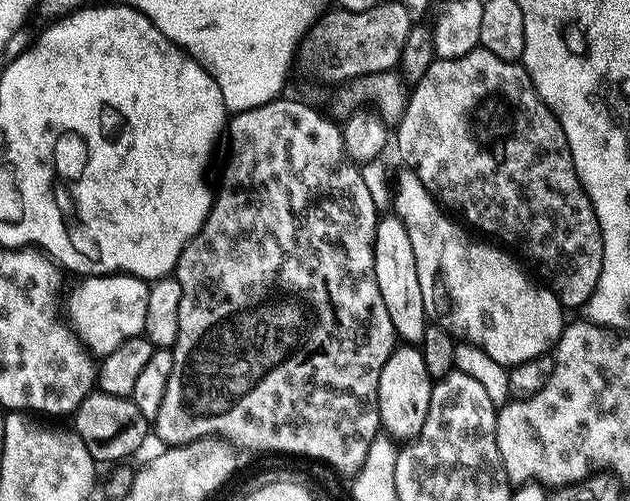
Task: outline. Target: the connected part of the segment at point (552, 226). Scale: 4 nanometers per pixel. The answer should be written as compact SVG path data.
M476 49L454 59L435 58L427 71L416 80L415 84L417 84L417 88L414 86L410 90L407 109L403 113L401 122L396 124L395 127L395 131L397 131L397 151L401 154L402 161L405 162L404 166L408 170L416 172L419 181L438 203L446 208L454 207L458 211L458 213L456 212L458 216L465 215L466 220L464 219L464 222L470 228L478 227L482 231L480 234L485 237L493 237L489 235L497 234L502 239L500 242L506 248L516 252L530 268L533 266L537 270L538 276L536 275L536 278L549 288L549 292L560 301L562 308L584 308L589 298L595 293L599 273L603 265L603 249L605 246L601 240L599 221L595 209L577 176L577 170L571 157L571 149L567 145L567 137L563 133L563 125L557 120L555 113L551 113L549 106L539 97L539 93L535 89L531 77L526 73L524 66L517 61L504 60L502 57L497 57L484 49Z

